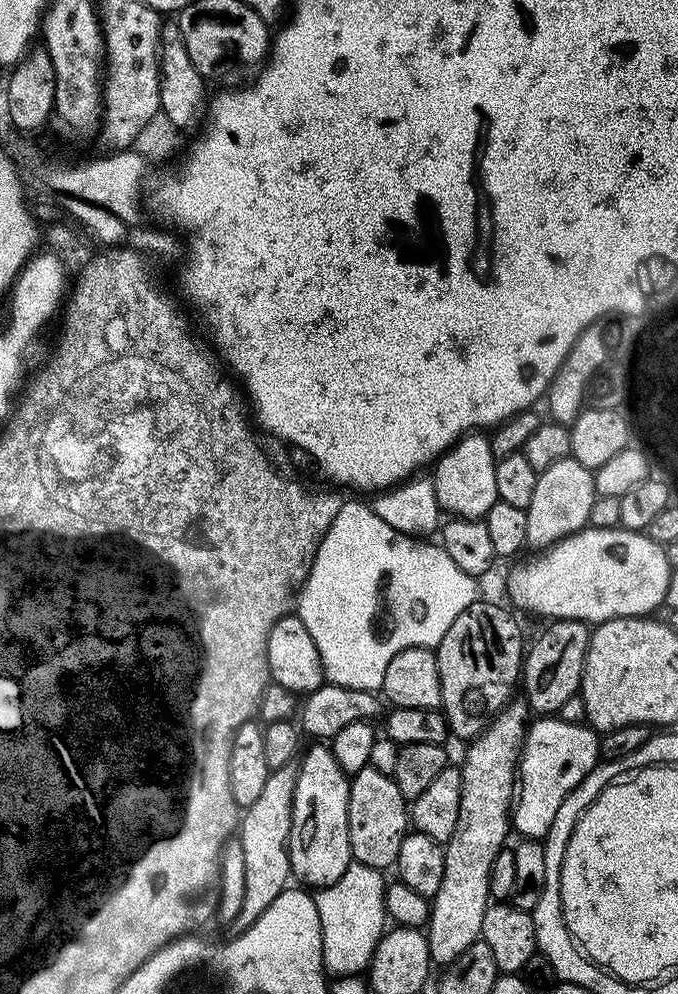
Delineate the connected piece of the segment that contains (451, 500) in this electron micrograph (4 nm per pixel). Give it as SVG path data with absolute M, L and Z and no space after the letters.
M484 434L461 436L451 448L445 450L435 461L431 469L433 472L430 472L441 513L461 520L487 517L488 511L498 503L498 482L494 478L497 459L492 452L491 439Z

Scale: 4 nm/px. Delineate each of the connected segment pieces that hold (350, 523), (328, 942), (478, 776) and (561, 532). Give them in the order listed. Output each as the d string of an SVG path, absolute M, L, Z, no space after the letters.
M356 500L341 503L334 522L330 522L330 530L326 530L320 540L312 569L298 592L298 615L306 630L310 630L314 646L318 646L327 683L350 688L356 694L383 689L386 666L390 666L394 654L407 648L435 649L446 630L450 630L454 618L458 618L466 606L476 603L477 577L458 570L458 565L439 543L427 542L427 539L394 530L378 518L367 503L359 504Z
M351 863L346 874L329 888L321 888L314 899L322 926L324 971L333 977L355 976L367 969L380 937L386 931L385 873L379 868Z
M513 698L485 727L484 732L467 745L464 752L464 764L459 765L462 778L462 806L458 806L458 826L454 834L444 845L446 870L442 874L442 886L438 886L438 894L431 897L430 911L426 923L428 952L432 955L433 965L446 966L480 939L482 930L482 914L486 914L490 903L488 879L490 866L494 866L494 858L500 849L505 847L504 840L510 833L512 823L512 806L514 793L518 788L518 765L520 750L524 747L524 733L528 731L530 709L523 699Z
M571 456L554 462L545 472L539 473L534 486L534 499L526 510L526 538L533 549L543 550L582 528L589 527L590 506L596 501L596 478L593 469Z

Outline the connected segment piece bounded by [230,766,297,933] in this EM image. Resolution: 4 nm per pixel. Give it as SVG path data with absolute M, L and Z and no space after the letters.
M289 766L269 771L262 794L249 808L243 809L238 826L238 839L244 852L244 900L235 921L230 925L237 932L245 932L285 890L291 879L288 840L292 829L292 799L297 769Z

